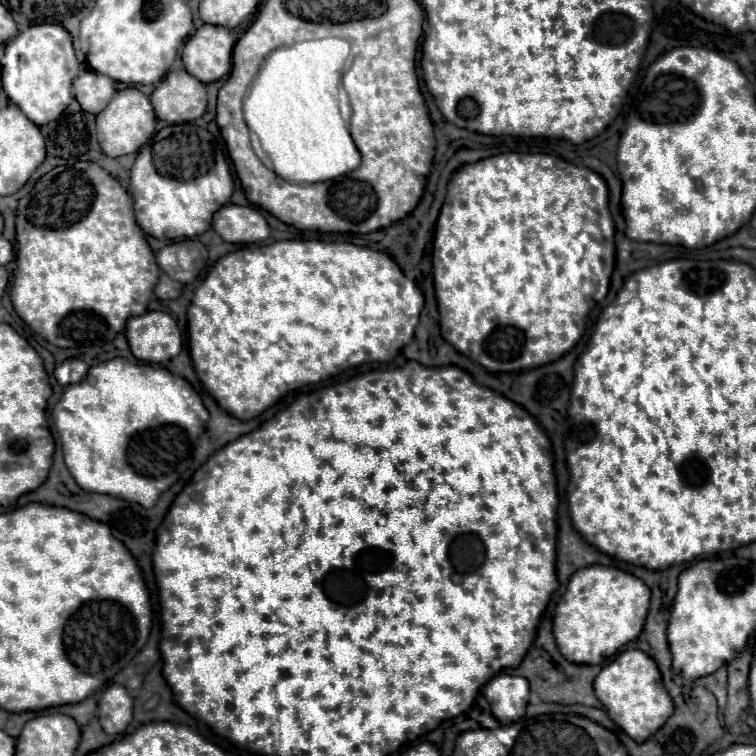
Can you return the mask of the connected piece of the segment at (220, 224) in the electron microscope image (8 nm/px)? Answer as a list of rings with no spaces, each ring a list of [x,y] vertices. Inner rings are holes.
[[[226,204],[222,206],[212,220],[212,228],[232,244],[254,244],[268,238],[266,218],[252,206]]]

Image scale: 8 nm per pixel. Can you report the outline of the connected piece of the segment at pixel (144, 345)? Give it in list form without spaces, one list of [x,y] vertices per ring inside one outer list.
[[[146,312],[128,320],[126,338],[132,354],[148,364],[166,364],[182,350],[180,330],[166,312]]]

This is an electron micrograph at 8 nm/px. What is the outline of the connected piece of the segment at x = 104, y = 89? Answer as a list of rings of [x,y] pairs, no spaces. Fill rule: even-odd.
[[[86,70],[74,80],[74,96],[82,110],[90,114],[98,114],[100,110],[104,110],[112,100],[114,92],[114,80],[94,70]]]

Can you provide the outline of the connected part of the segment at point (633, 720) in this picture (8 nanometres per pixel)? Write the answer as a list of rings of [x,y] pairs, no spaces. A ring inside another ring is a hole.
[[[624,650],[594,678],[594,692],[608,716],[638,744],[648,740],[672,716],[674,702],[662,684],[656,662],[642,650]]]

